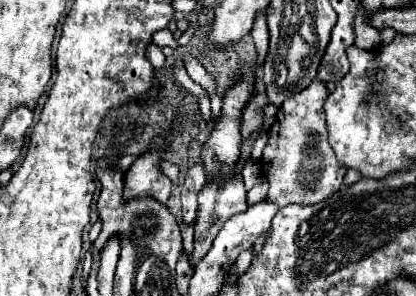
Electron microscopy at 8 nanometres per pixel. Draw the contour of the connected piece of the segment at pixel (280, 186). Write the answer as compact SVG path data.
M313 81L301 93L289 97L277 111L277 119L269 129L269 141L261 157L261 173L269 183L267 201L285 207L289 203L315 205L337 193L347 169L343 169L327 141L327 127L323 117L323 101L327 87L323 81Z

